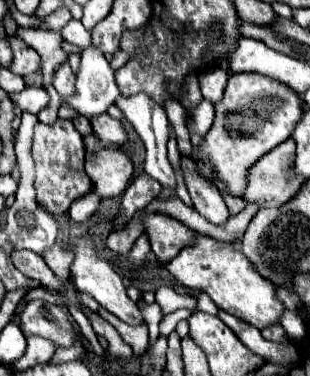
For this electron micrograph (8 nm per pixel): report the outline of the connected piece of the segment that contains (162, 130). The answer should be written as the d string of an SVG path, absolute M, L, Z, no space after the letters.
M135 95L135 97L119 97L115 104L123 115L127 117L127 121L135 127L137 135L143 139L145 149L147 149L147 157L145 157L145 173L149 173L153 179L157 179L165 189L173 189L177 187L177 179L173 173L173 167L167 159L167 141L169 141L169 121L165 111L147 95Z

